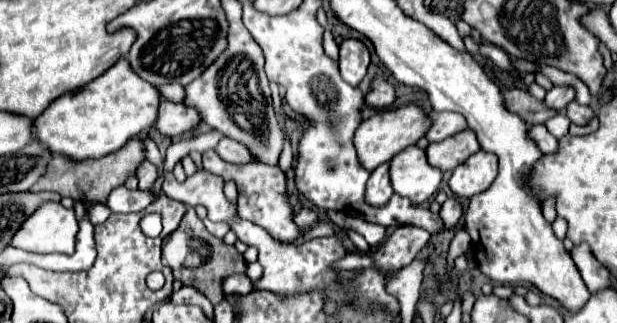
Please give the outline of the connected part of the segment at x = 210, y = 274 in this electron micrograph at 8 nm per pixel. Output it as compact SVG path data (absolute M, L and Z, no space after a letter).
M194 208L186 210L178 230L164 240L162 256L164 256L164 262L174 270L174 278L176 280L180 280L184 286L196 288L212 304L218 304L224 298L222 286L220 286L222 280L226 276L230 276L230 274L244 272L244 258L242 258L242 254L234 246L230 248L222 238L214 238L206 230L202 220L196 216Z

